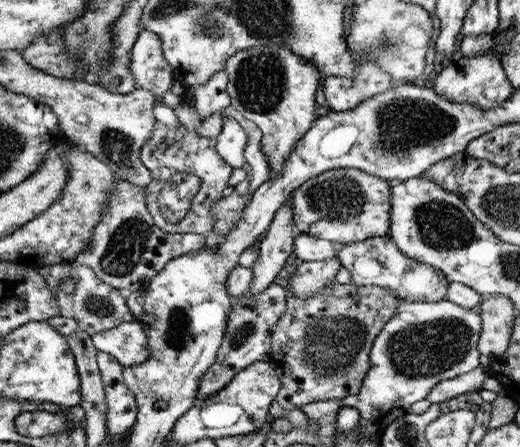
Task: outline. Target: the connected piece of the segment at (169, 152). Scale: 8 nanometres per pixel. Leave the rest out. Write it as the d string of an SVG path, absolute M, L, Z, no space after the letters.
M183 92L180 95L181 102L173 108L177 119L180 120L181 128L177 131L177 128L167 128L163 122L156 122L156 128L153 130L153 135L149 140L149 144L143 148L143 160L146 165L148 165L150 172L152 173L152 182L149 183L148 196L151 199L155 199L159 194L159 191L163 189L164 181L166 178L174 175L175 173L189 173L195 174L201 180L200 192L193 198L193 204L191 204L191 210L189 214L171 224L167 222L164 216L160 213L158 205L153 201L150 201L149 212L154 218L154 223L164 230L166 233L179 233L183 234L185 232L193 232L195 234L201 234L206 236L205 245L209 252L215 250L219 244L224 243L223 236L220 237L219 234L212 232L213 225L215 225L215 216L213 216L213 205L219 201L222 197L223 190L228 187L229 177L232 176L232 166L227 164L219 154L215 145L217 144L217 137L201 137L196 132L197 127L200 126L198 122L199 114L195 112L193 108L193 97L191 93L188 95Z

